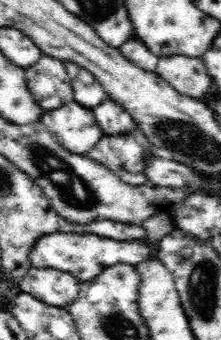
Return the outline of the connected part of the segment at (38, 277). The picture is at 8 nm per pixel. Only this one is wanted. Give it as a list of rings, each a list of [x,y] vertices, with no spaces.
[[[32,268],[21,283],[21,291],[48,306],[62,308],[78,297],[79,283],[64,271]]]

